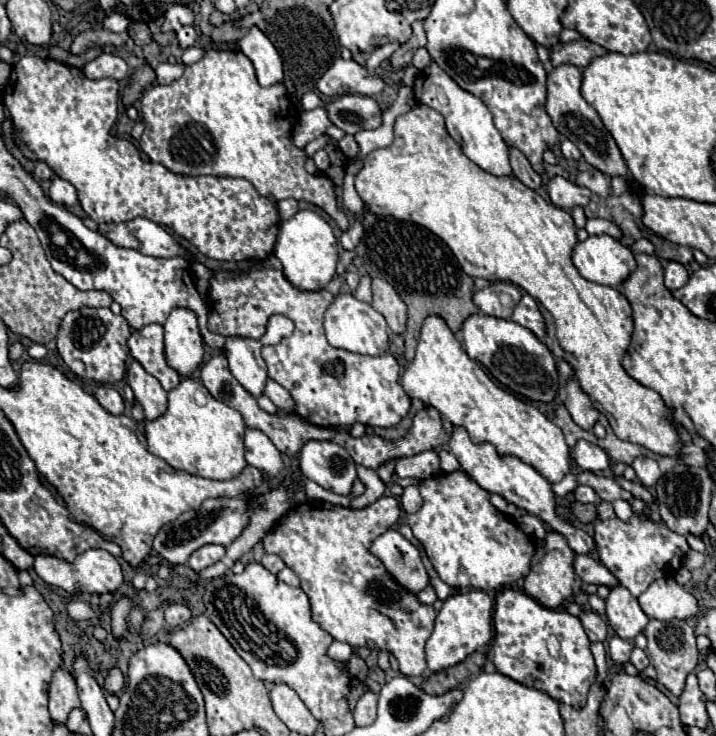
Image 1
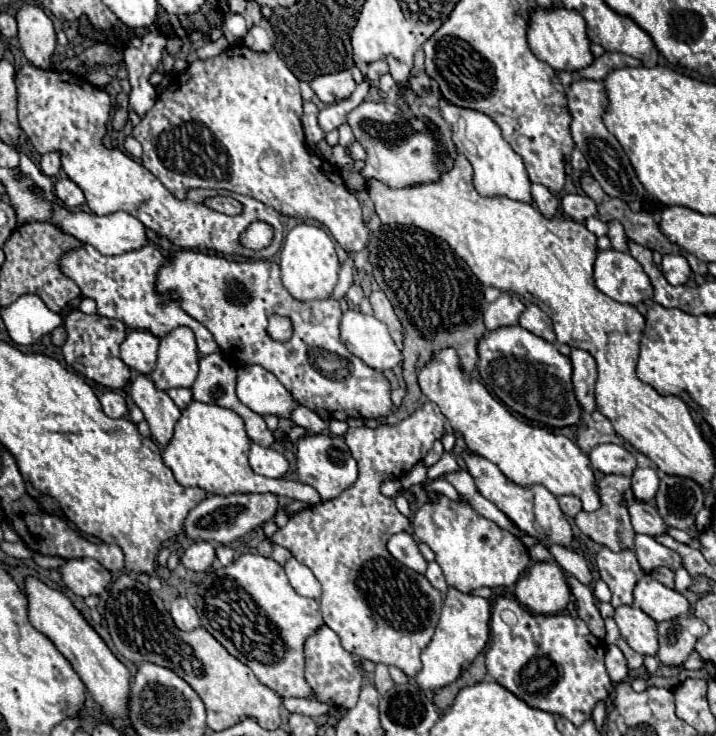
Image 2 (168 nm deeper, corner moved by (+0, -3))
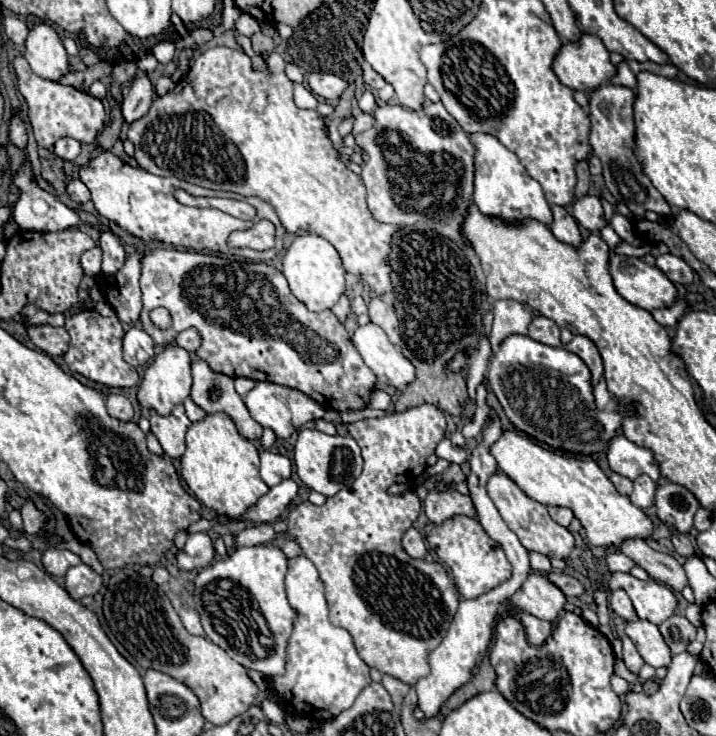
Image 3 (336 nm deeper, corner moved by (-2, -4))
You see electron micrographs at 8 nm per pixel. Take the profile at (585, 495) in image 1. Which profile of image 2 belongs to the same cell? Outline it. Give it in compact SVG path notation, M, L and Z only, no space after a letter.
M570 495L558 497L558 503L560 503L560 509L564 511L564 515L568 515L568 517L576 517L576 513L582 509L580 501L576 501L576 497L570 497Z

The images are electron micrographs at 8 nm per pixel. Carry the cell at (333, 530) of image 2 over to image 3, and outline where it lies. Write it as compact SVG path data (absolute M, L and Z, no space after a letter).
M422 404L400 414L344 424L338 412L328 410L324 420L346 426L348 434L362 448L364 470L350 488L344 488L336 496L328 498L324 506L314 506L310 502L298 504L288 516L288 534L296 540L302 554L318 568L330 608L330 622L350 632L360 658L382 674L390 674L406 684L416 684L430 672L428 654L442 642L458 608L458 594L442 564L414 560L400 544L402 534L412 528L420 514L421 503L417 493L410 489L401 495L390 495L386 490L394 482L412 482L426 470L428 456L434 454L436 444L446 432L444 412L438 410L438 406Z

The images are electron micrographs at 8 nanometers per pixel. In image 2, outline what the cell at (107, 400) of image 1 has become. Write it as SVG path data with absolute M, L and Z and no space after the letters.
M108 391L100 397L100 403L102 403L102 409L108 417L124 417L128 413L128 407L126 407L126 401L122 395L118 395L116 391Z

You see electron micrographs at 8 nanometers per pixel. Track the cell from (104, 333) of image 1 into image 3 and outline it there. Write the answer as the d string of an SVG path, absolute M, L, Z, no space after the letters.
M82 310L66 316L66 330L70 334L70 348L64 354L64 362L72 372L78 372L86 376L88 380L114 386L114 388L126 388L138 384L138 372L134 366L126 364L122 360L122 338L124 338L124 326L116 316L104 318L94 310Z

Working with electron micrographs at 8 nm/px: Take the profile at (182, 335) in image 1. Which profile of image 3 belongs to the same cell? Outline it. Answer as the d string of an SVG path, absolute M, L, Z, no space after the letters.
M170 344L166 346L154 360L152 364L146 368L144 372L144 380L140 384L138 390L138 402L142 404L142 408L154 408L158 414L166 416L172 412L172 408L176 404L182 404L184 398L190 396L190 386L192 386L192 374L190 374L190 352L184 350L178 344Z

